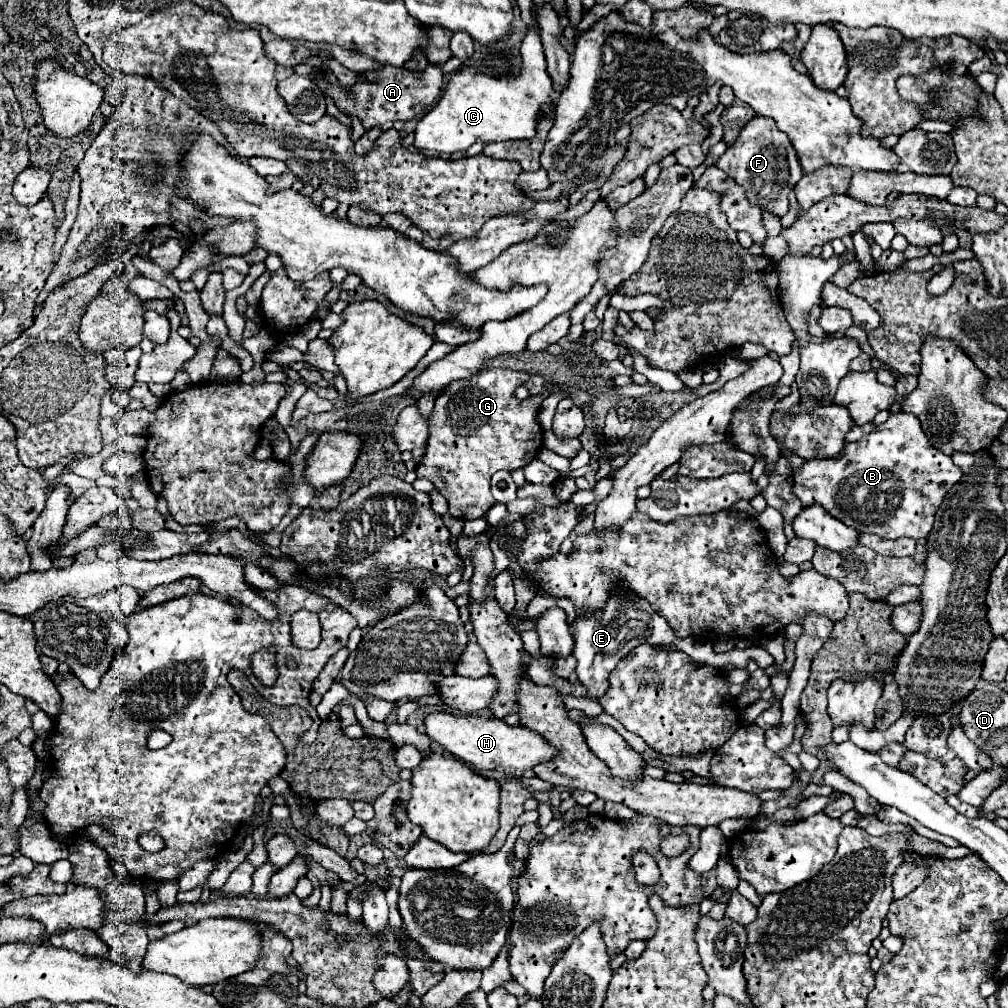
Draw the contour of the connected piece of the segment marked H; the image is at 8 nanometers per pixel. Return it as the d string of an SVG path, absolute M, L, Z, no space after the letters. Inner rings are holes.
M434 712L426 718L424 726L430 740L434 740L444 750L472 764L478 770L496 770L496 766L504 770L526 770L534 768L536 764L550 762L558 756L558 750L534 730L526 726L508 726L504 720L498 718L454 716L448 712Z

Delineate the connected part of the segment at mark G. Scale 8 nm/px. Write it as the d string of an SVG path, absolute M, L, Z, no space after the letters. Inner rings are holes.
M484 368L470 380L456 380L440 392L430 416L430 438L426 452L416 466L416 476L426 478L448 500L448 512L460 520L482 518L494 500L488 492L490 478L496 470L518 470L534 460L542 448L544 432L538 424L538 410L544 396L532 396L528 400L516 400L514 388L528 380L528 372L508 368Z

